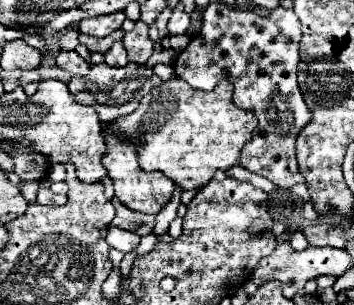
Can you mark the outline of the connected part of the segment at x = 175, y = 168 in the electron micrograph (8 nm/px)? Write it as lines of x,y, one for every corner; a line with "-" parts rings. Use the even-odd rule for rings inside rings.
172,78
152,88
132,114
102,124
102,130
114,130
134,140
144,172
160,170
182,190
202,188
214,178
216,170
228,170
238,164
242,146
252,138
258,126
254,114
238,110
238,106
232,104
232,95
233,85
227,81
212,91
200,92
186,86
182,78
-
140,138
144,142
140,142

